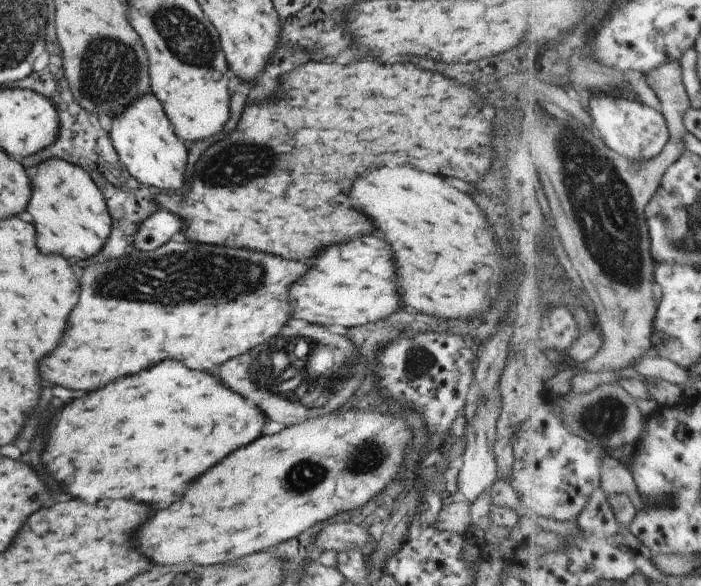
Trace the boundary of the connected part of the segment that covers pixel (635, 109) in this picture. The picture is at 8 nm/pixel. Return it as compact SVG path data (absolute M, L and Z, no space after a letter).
M594 92L590 99L590 116L596 130L608 146L632 160L648 162L660 156L672 140L668 118L663 111L658 111L642 101L628 97L612 97L601 92Z

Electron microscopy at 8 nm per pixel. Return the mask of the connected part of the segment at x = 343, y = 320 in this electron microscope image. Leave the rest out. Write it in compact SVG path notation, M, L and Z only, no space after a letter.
M364 236L344 246L326 246L307 263L308 272L288 290L296 310L294 319L325 327L337 324L352 328L386 320L404 306L398 292L392 250L384 238Z

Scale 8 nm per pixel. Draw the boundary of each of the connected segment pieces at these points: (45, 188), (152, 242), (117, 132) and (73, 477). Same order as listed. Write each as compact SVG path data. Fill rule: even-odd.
M52 157L40 170L36 168L36 176L30 177L34 184L32 204L28 204L28 212L32 214L34 228L38 232L38 250L48 254L60 254L70 260L86 260L104 253L105 245L112 232L112 218L108 206L94 179L80 166L74 166L65 160Z
M156 210L140 222L136 234L134 234L134 244L136 248L140 250L156 250L160 248L162 244L166 244L170 238L174 238L180 230L184 230L184 222L170 214L170 212L162 212L162 210Z
M154 96L132 102L124 112L112 118L108 129L113 149L121 164L140 184L145 184L146 187L156 186L160 190L178 190L186 184L188 148L176 136L162 104Z
M162 362L152 370L142 370L132 378L120 378L94 394L72 400L54 418L42 460L50 474L74 498L86 502L132 498L158 504L162 510L178 500L198 476L216 466L218 458L222 460L230 452L260 438L264 426L264 412L242 394L224 386L216 376L188 370L182 362Z

